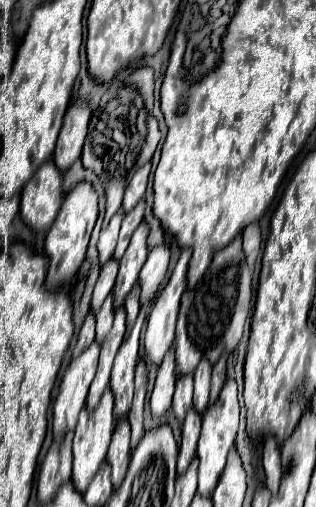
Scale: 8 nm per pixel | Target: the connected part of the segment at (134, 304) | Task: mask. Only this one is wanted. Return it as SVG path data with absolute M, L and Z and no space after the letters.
M136 283L132 287L132 291L128 293L126 301L124 301L124 309L126 309L126 329L130 329L134 325L134 319L138 315L138 309L140 309L140 285Z

